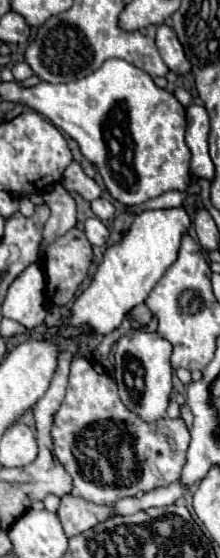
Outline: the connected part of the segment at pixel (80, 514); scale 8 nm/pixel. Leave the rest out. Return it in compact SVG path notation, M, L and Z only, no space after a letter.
M67 494L61 498L61 506L57 510L57 516L63 524L63 530L67 536L77 536L85 530L91 530L95 524L109 520L115 516L115 508L107 504L91 504L79 496Z

